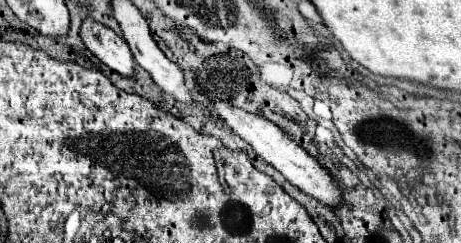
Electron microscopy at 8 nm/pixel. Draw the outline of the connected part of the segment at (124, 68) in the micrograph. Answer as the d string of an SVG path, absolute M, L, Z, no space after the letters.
M85 21L81 25L81 39L85 47L115 73L121 77L135 77L135 59L123 37L95 21Z

